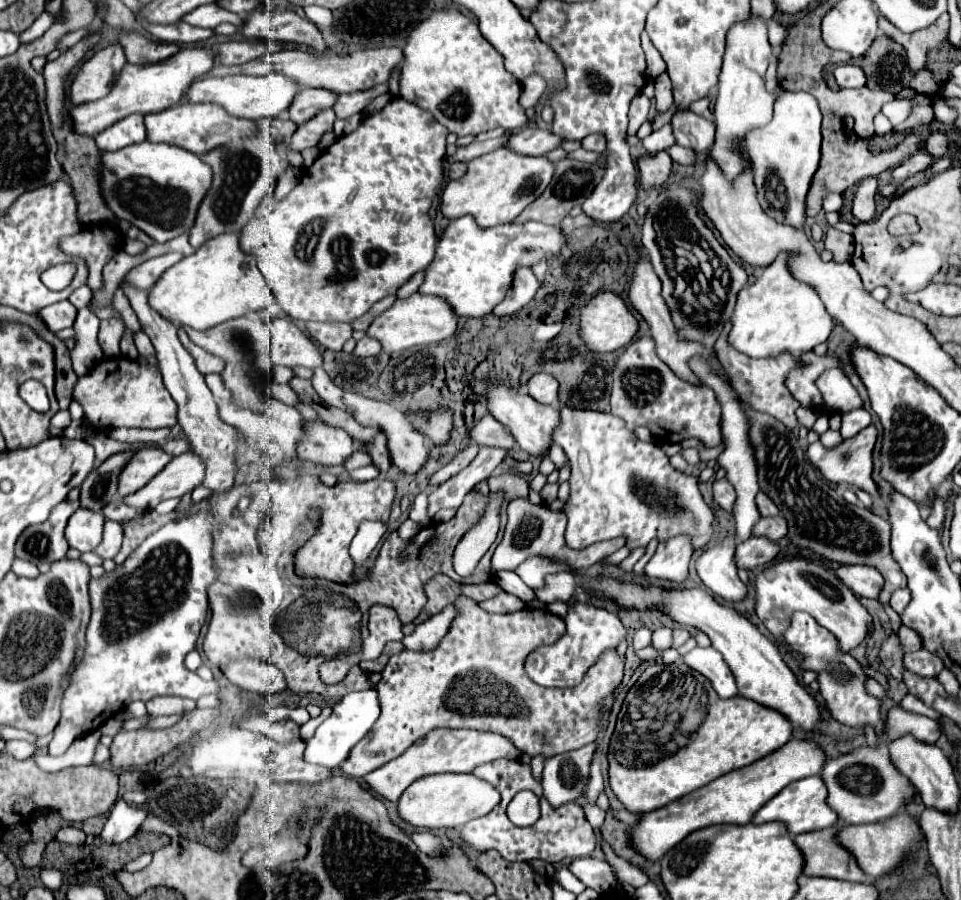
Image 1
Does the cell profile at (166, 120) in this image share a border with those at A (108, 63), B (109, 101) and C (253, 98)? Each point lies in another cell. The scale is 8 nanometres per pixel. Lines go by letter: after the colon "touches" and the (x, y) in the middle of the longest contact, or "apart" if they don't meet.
A: apart
B: touches (163, 109)
C: touches (222, 109)

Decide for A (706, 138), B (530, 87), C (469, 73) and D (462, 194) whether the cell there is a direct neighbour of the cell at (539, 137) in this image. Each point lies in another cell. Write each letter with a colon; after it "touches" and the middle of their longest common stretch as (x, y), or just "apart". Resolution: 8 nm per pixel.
A: apart
B: apart
C: touches (519, 128)
D: touches (524, 155)

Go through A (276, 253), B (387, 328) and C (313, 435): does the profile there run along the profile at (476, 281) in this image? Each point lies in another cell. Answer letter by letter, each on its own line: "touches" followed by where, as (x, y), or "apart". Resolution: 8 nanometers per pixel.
A: touches (434, 256)
B: touches (442, 299)
C: apart

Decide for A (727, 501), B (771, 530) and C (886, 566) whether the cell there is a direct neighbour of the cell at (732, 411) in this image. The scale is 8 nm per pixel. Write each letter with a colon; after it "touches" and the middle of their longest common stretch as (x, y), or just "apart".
A: touches (734, 491)
B: touches (754, 526)
C: touches (751, 446)

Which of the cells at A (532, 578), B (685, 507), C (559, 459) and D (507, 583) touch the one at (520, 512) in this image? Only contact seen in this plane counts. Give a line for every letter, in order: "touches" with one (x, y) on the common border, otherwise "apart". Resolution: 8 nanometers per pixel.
A: touches (545, 558)
B: touches (590, 544)
C: apart
D: touches (504, 570)

